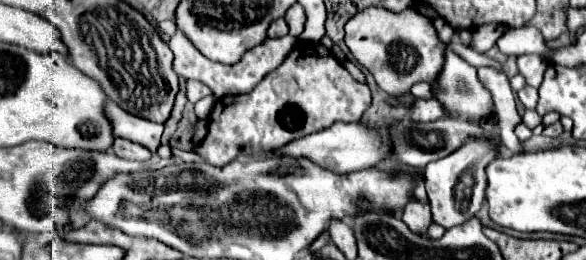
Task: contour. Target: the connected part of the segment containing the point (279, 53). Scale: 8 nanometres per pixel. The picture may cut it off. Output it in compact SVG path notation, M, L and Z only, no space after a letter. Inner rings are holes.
M178 29L178 31L170 37L170 41L168 41L168 45L170 45L172 53L174 53L174 71L176 71L180 77L198 79L198 81L206 83L206 85L212 89L212 93L214 93L216 97L222 97L222 95L238 95L238 93L250 93L250 91L254 89L254 85L258 85L258 83L264 79L264 75L268 75L270 71L274 71L274 69L284 61L284 57L286 57L286 55L290 53L290 49L294 47L294 43L296 43L296 39L292 39L292 37L266 39L264 43L252 47L252 49L240 59L240 63L236 63L236 65L222 65L222 63L214 63L214 61L206 59L206 57L192 45L192 41L190 41L180 29Z

